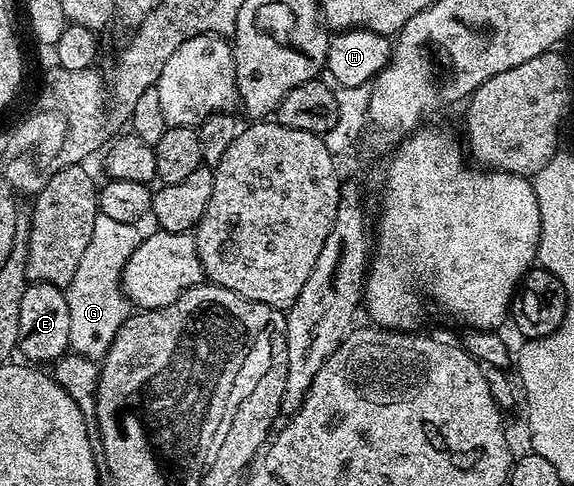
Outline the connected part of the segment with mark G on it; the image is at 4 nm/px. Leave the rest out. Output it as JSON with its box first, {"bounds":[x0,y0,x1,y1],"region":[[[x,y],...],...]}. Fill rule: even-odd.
{"bounds":[64,213,138,360],"region":[[[100,213],[93,219],[88,249],[84,249],[84,257],[80,257],[80,265],[76,265],[72,281],[64,287],[68,305],[70,351],[75,356],[101,360],[124,321],[132,314],[131,304],[123,295],[120,284],[124,265],[138,248],[138,230],[133,223],[115,221]]]}

